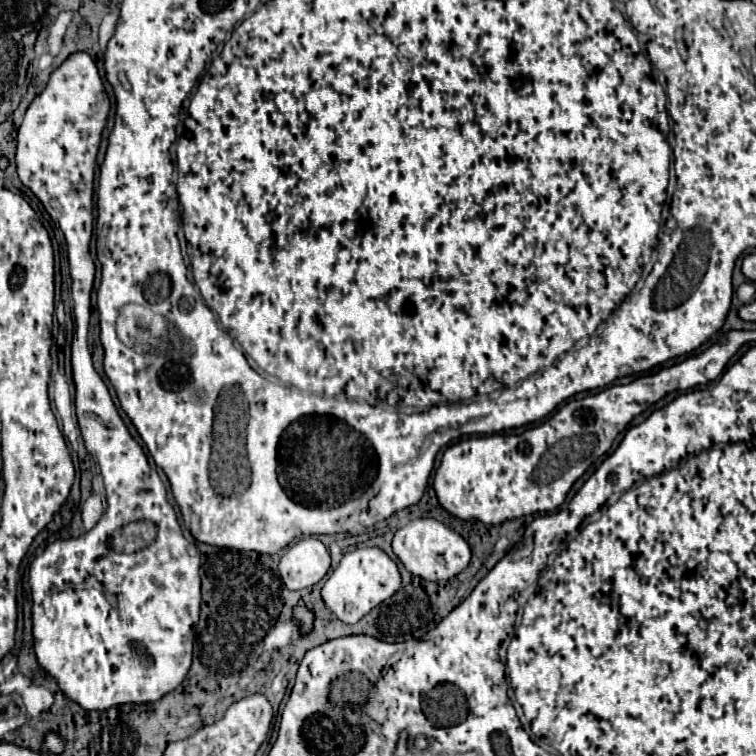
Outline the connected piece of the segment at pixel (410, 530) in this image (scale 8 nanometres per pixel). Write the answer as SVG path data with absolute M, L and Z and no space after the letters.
M427 517L409 521L395 533L393 553L399 557L399 561L405 565L407 571L427 581L447 581L459 575L469 565L471 559L471 549L461 535L451 531L443 523Z

